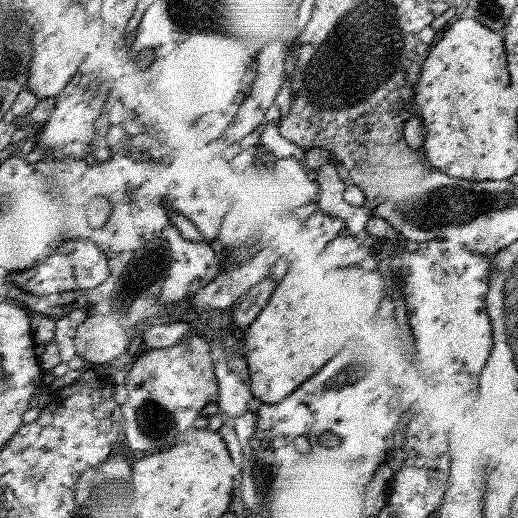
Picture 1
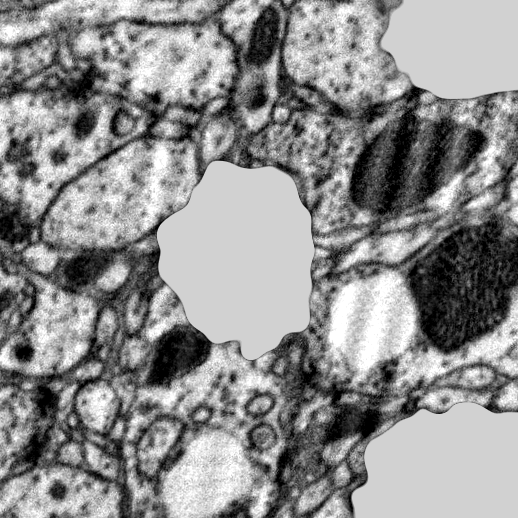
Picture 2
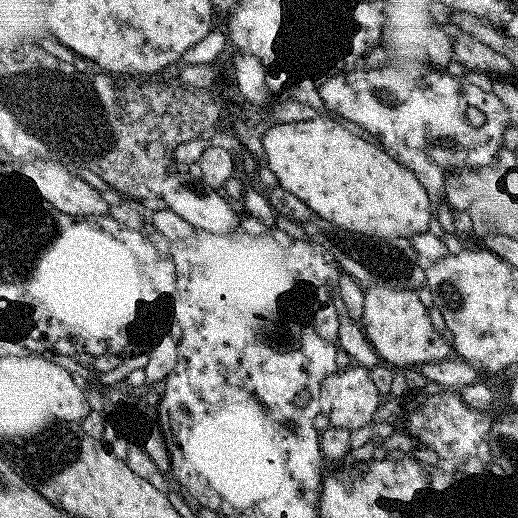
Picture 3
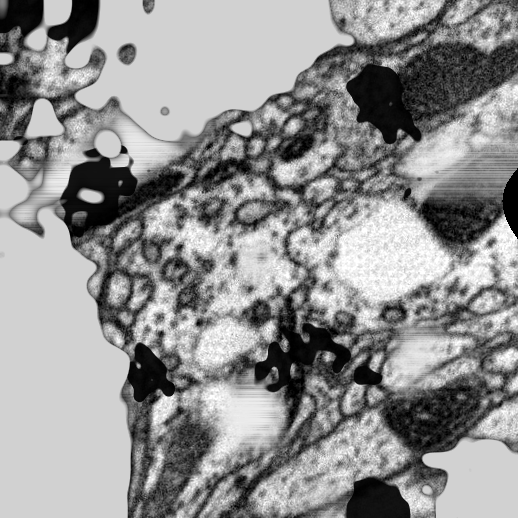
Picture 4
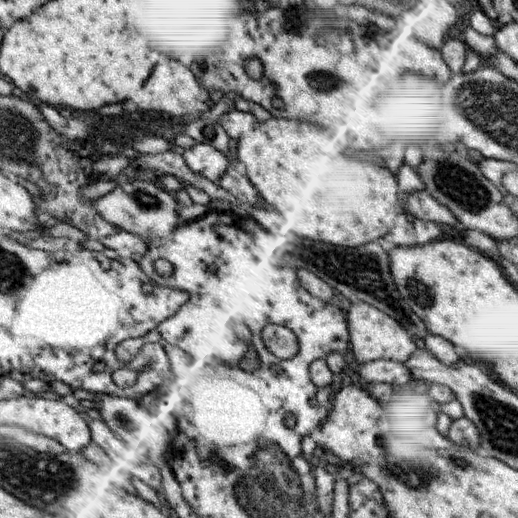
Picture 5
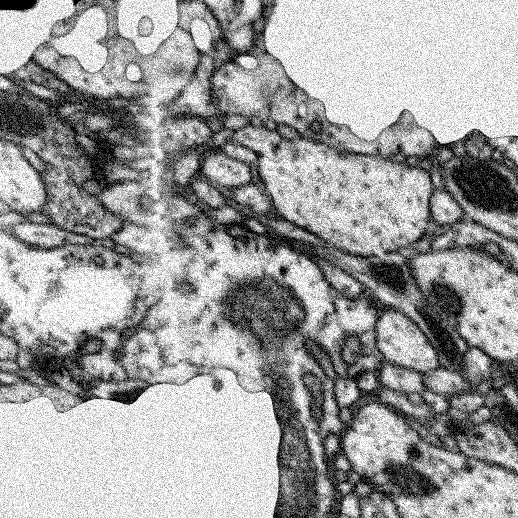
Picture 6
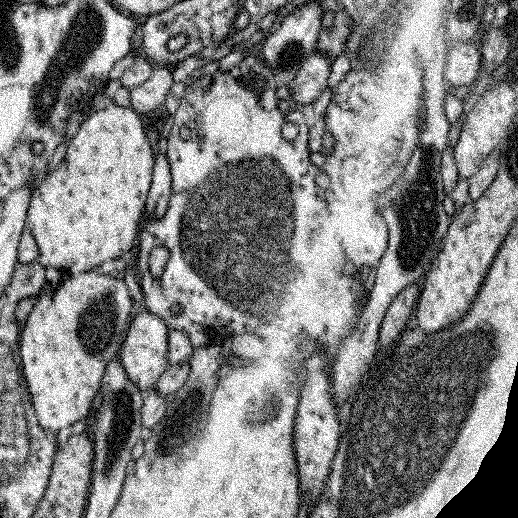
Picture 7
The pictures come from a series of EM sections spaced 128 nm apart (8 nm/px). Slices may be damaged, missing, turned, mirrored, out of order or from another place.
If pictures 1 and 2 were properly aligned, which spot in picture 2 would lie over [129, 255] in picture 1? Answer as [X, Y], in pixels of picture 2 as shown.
[183, 378]

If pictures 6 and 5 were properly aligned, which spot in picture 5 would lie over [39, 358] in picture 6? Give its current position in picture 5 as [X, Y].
[20, 365]

